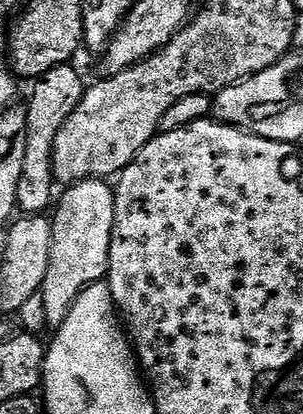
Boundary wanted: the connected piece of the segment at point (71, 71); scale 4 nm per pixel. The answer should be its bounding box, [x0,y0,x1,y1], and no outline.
[16,64,86,215]

